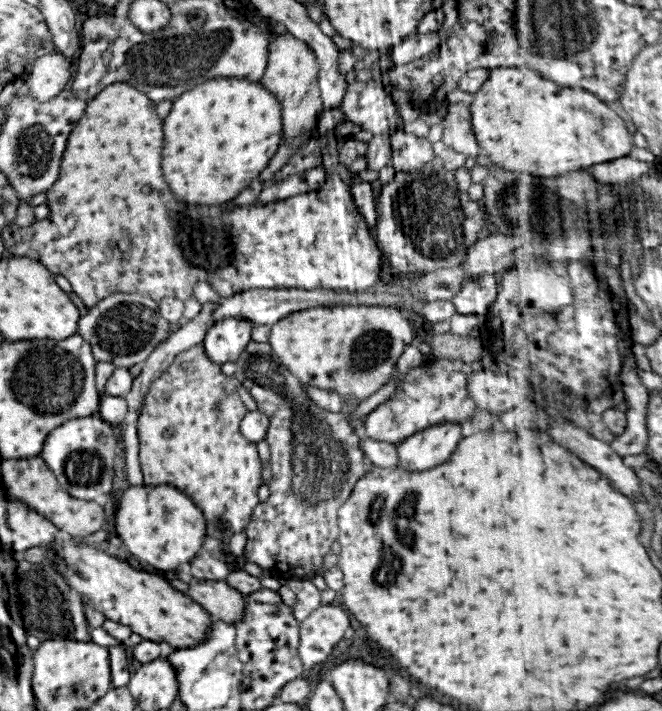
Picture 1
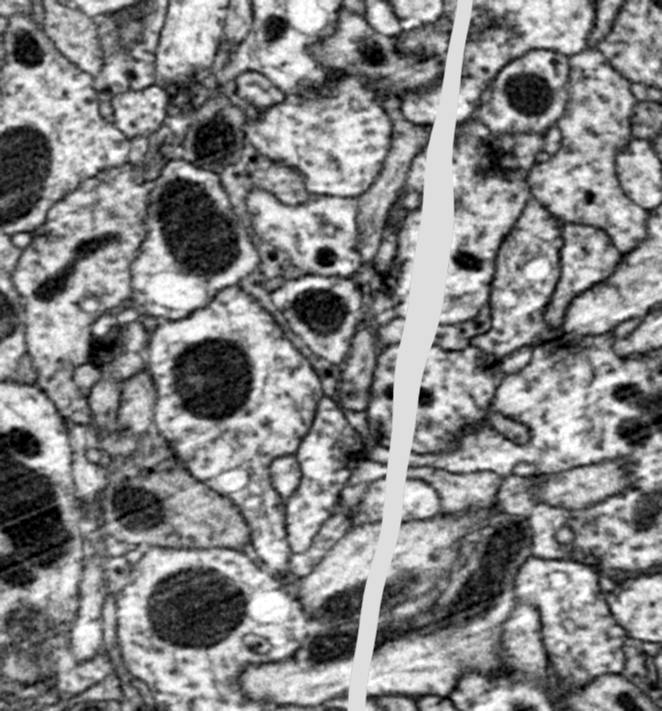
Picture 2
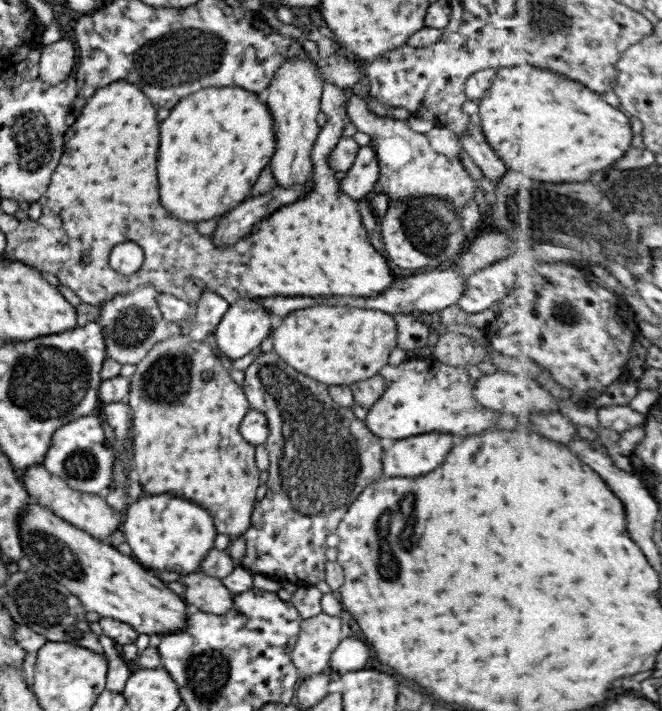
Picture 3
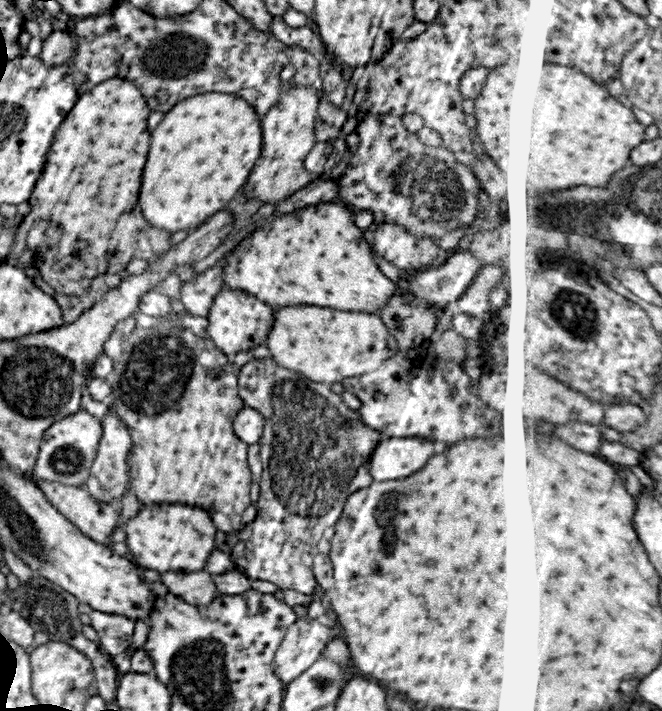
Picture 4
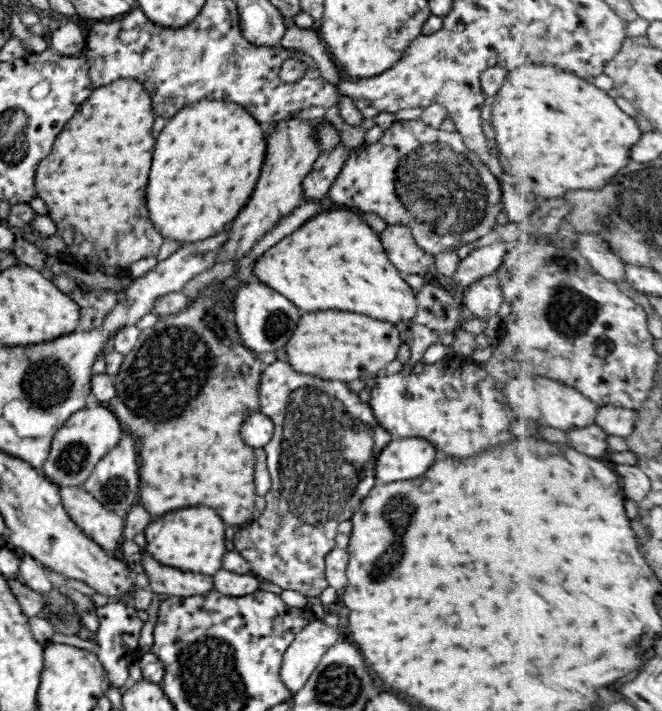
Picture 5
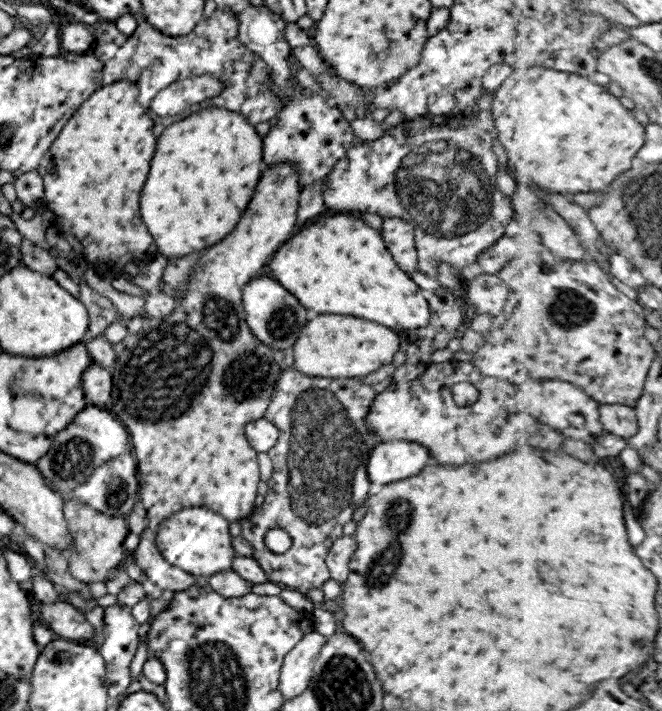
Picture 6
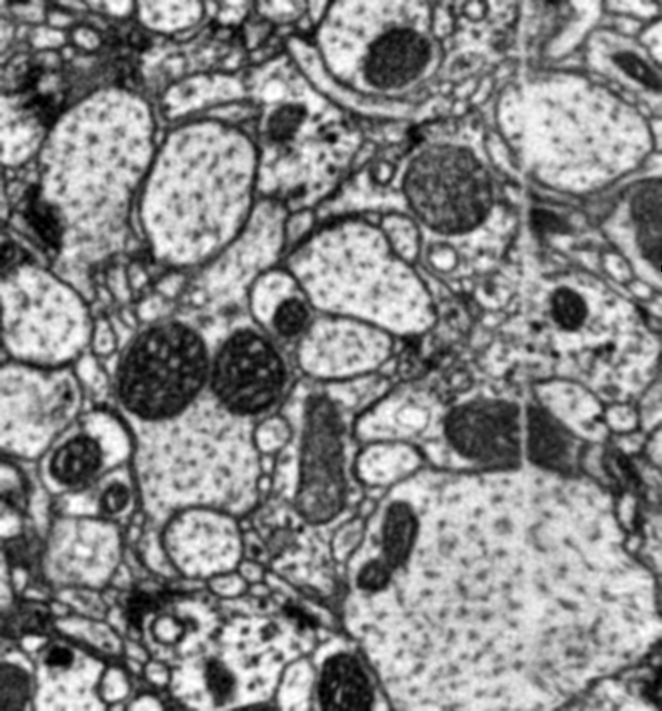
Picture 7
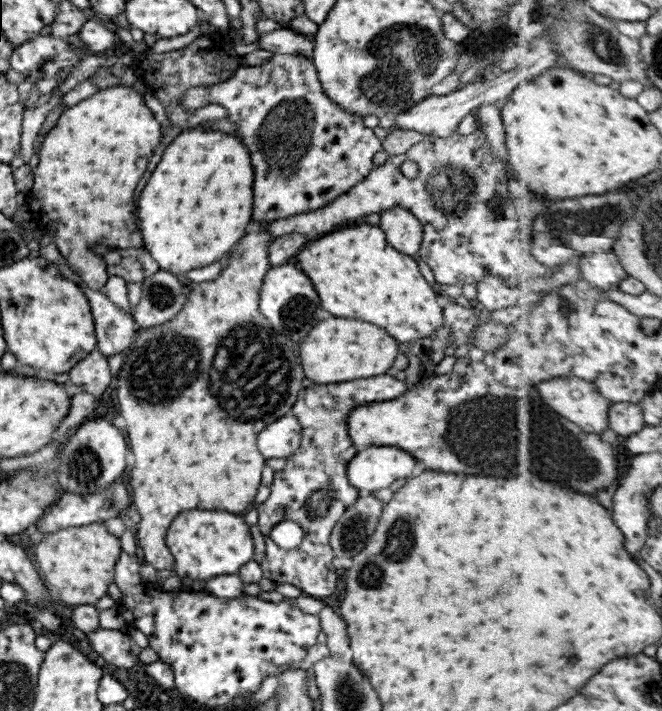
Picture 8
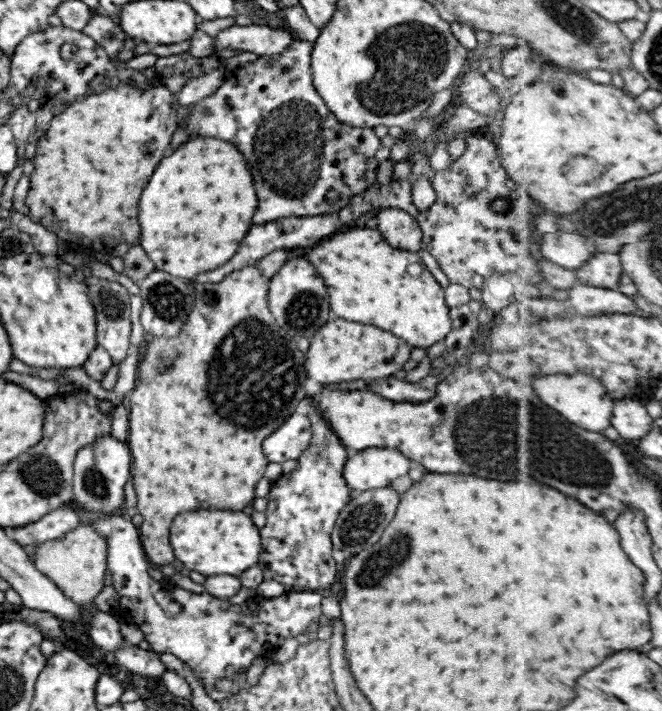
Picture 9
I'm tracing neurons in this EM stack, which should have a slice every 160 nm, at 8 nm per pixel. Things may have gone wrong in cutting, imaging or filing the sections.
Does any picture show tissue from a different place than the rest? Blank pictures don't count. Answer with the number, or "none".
2

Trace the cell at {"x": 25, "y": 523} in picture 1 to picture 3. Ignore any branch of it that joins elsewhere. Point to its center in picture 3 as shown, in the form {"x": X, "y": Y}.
{"x": 10, "y": 500}

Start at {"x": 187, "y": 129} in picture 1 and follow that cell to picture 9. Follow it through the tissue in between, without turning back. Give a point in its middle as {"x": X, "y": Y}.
{"x": 200, "y": 201}

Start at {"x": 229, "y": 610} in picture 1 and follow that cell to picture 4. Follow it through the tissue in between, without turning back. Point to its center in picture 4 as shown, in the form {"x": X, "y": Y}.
{"x": 197, "y": 589}

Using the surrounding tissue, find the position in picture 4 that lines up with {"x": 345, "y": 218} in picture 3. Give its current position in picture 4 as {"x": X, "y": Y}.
{"x": 333, "y": 217}

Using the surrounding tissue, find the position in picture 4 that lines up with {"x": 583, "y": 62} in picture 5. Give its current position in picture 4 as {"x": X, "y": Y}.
{"x": 592, "y": 63}

